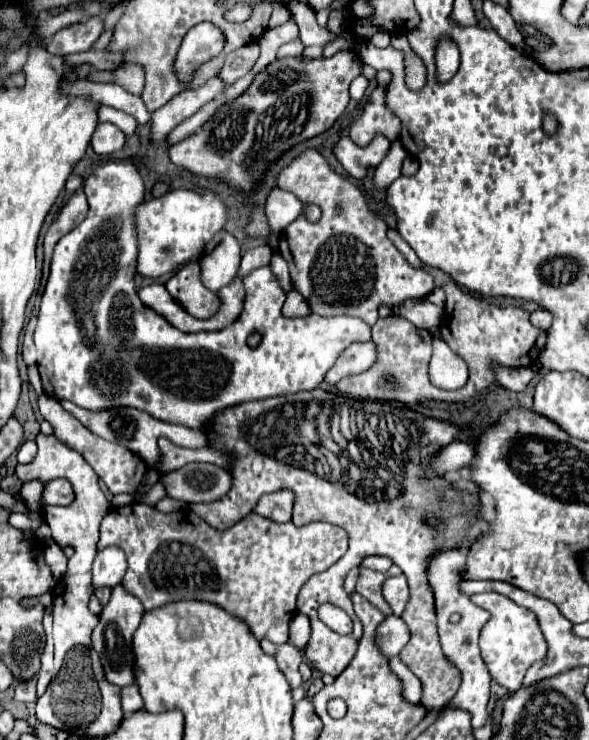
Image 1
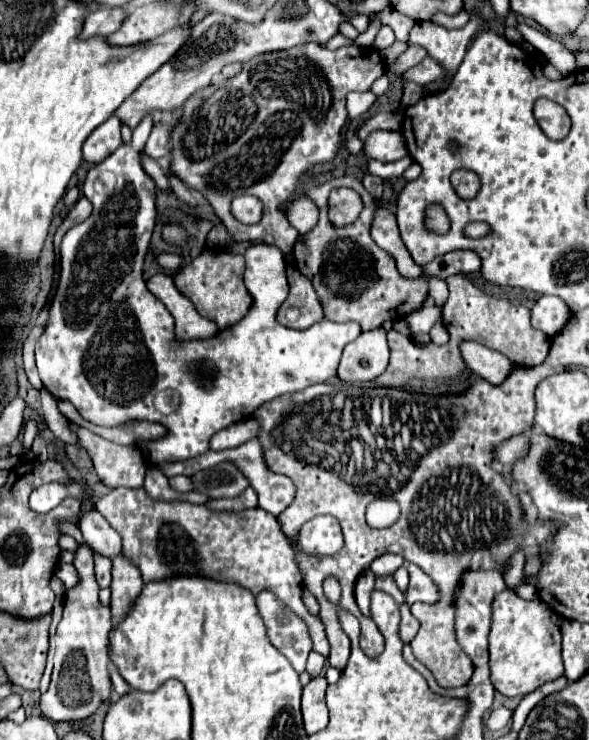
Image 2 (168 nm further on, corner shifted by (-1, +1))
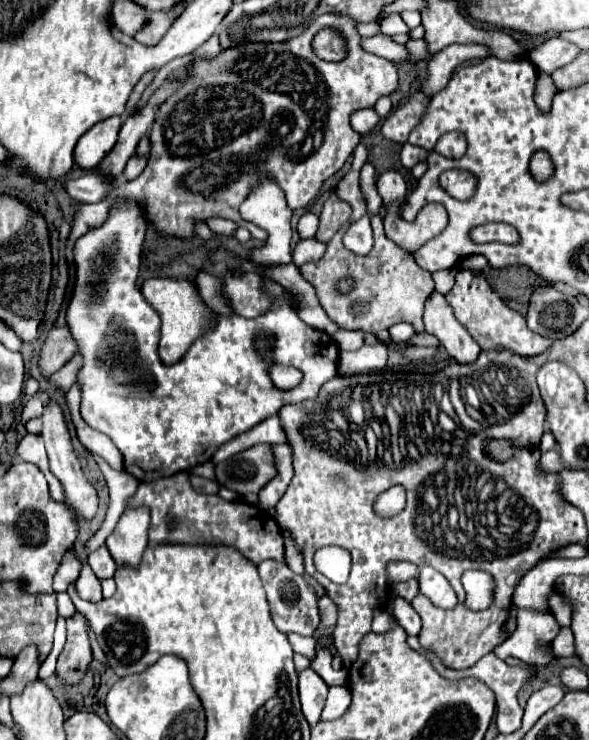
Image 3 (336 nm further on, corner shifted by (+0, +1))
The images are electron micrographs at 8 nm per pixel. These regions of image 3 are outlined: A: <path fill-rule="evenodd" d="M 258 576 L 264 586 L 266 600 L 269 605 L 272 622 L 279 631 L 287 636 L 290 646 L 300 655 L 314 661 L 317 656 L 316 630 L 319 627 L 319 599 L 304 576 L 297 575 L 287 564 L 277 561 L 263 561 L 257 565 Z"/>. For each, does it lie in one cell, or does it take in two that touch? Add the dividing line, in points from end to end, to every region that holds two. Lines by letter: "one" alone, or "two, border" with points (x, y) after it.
A: two, border (287, 636), (290, 633), (296, 633), (302, 636), (314, 637)

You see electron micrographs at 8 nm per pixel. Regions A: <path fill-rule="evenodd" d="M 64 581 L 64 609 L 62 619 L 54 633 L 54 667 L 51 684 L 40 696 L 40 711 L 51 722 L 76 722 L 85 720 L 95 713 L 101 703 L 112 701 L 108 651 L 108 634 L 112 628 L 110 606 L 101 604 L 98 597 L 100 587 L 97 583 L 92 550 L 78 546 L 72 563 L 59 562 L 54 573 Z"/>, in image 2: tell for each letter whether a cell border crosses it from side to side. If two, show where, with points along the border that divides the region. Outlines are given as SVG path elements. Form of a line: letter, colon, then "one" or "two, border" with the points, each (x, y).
A: two, border (72, 563), (79, 575), (79, 582), (73, 588), (66, 590)

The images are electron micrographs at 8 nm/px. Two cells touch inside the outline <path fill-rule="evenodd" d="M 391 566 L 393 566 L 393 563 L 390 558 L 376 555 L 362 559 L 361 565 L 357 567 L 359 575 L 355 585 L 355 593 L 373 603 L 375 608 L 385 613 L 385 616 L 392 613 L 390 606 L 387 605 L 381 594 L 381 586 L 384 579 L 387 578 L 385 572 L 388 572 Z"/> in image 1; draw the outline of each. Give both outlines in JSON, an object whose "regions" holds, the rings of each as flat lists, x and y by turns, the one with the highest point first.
{"regions":[[[367,556,362,559,361,566,364,568,371,568,372,570,376,570,378,572,388,572,388,569,393,566,392,560,390,558,386,558,386,556]],[[361,565,357,567,357,570,359,570,359,575,355,585,355,593,373,603,375,608,385,613,385,616,391,615,391,608,381,594,381,586,387,575]]]}

